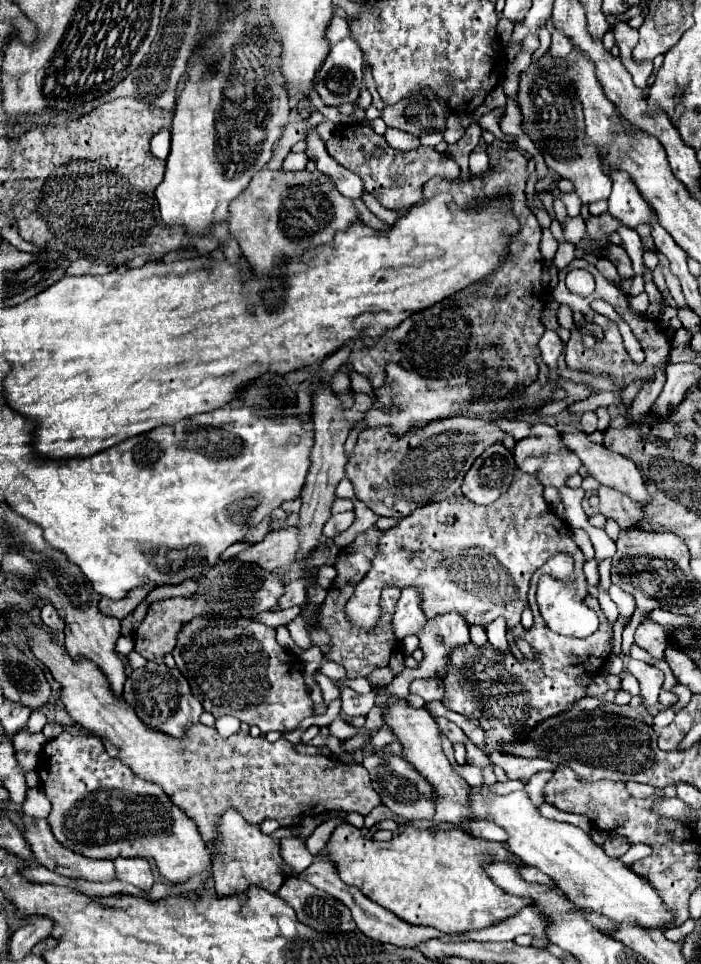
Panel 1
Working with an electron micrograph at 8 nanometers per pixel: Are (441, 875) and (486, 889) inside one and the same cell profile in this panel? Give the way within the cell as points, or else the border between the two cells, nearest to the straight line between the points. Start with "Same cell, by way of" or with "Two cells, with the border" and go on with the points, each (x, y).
Same cell, by way of (464, 880)

